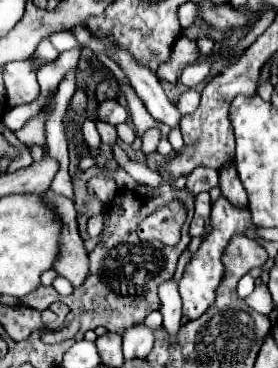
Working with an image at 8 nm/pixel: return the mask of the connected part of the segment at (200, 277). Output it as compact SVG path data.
M220 195L214 203L212 203L212 231L210 235L200 243L200 249L196 251L196 255L190 259L190 263L184 269L182 281L178 283L180 287L180 295L182 295L182 303L184 303L184 315L190 319L200 317L202 313L206 313L214 301L214 293L220 285L220 281L224 279L226 267L222 263L222 255L224 249L228 247L230 239L234 235L246 235L246 231L254 227L250 213L246 207L238 207L232 205L228 199L224 199L224 195Z

